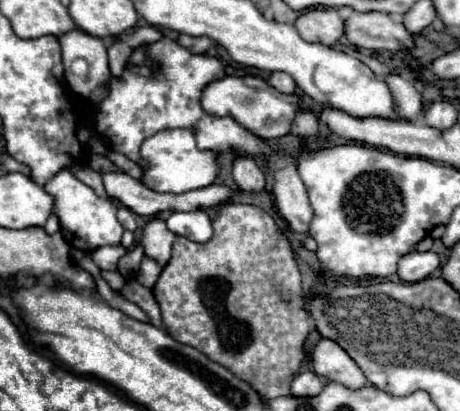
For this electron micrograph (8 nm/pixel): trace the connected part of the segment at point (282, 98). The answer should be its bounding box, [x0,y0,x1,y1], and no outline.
[201,75,301,139]

